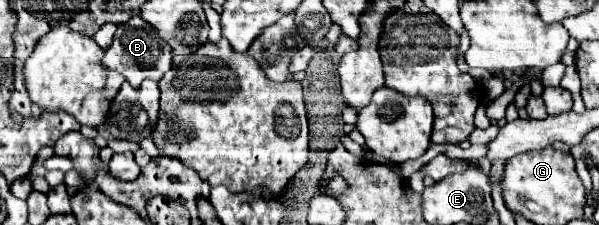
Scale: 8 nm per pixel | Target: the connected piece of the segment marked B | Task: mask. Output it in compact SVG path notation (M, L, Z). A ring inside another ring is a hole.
M133 16L129 22L117 26L113 44L105 50L103 66L109 70L117 70L129 84L139 86L143 80L161 80L161 76L171 68L171 60L173 50L169 50L169 44L163 38L159 38L157 30L153 30L153 26L149 26L143 18Z

